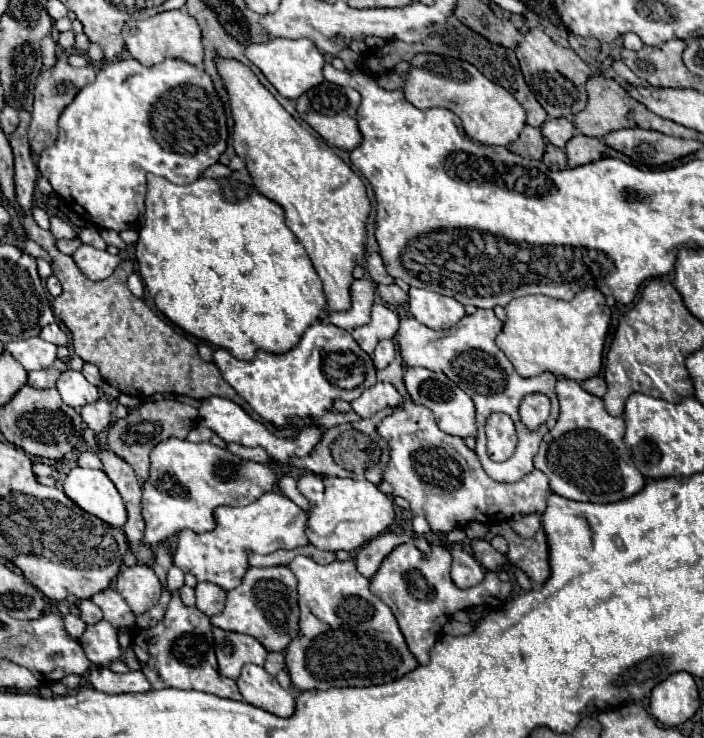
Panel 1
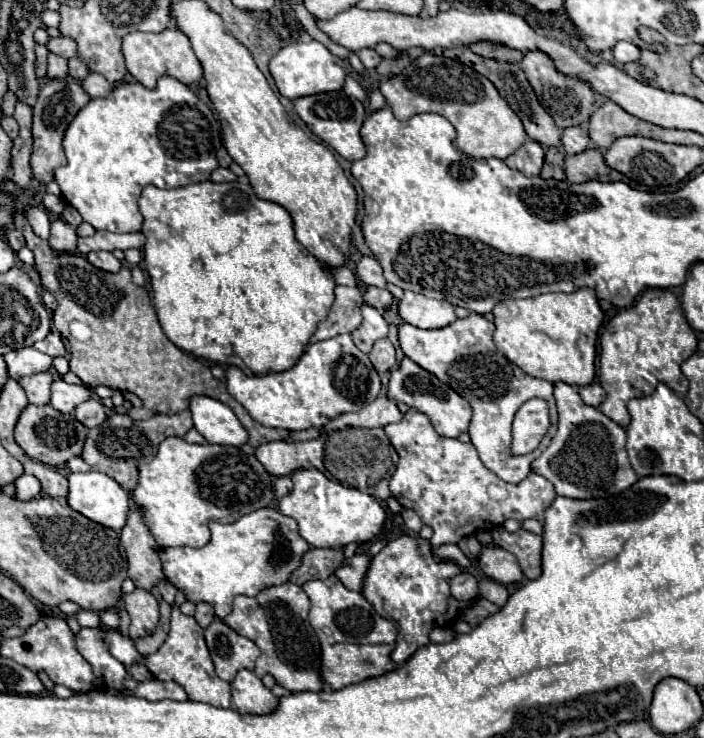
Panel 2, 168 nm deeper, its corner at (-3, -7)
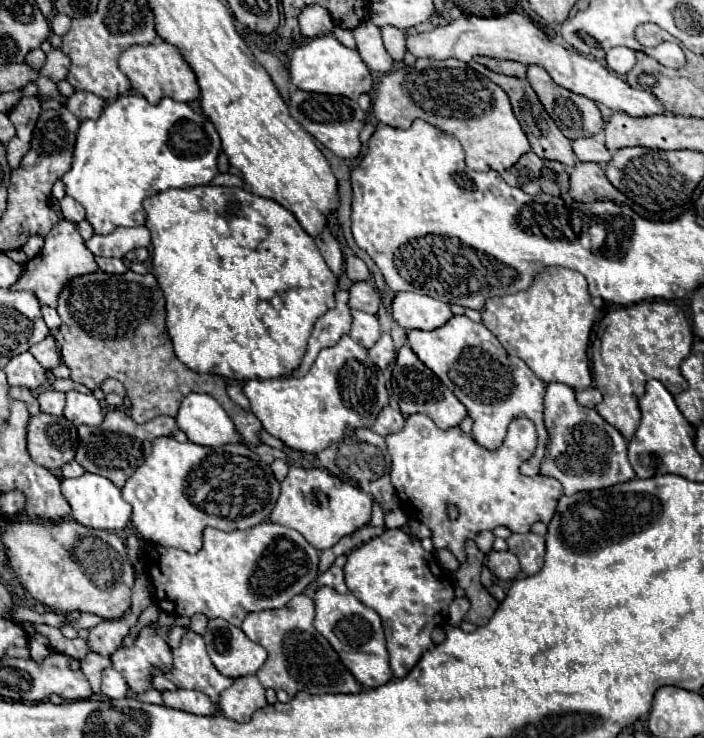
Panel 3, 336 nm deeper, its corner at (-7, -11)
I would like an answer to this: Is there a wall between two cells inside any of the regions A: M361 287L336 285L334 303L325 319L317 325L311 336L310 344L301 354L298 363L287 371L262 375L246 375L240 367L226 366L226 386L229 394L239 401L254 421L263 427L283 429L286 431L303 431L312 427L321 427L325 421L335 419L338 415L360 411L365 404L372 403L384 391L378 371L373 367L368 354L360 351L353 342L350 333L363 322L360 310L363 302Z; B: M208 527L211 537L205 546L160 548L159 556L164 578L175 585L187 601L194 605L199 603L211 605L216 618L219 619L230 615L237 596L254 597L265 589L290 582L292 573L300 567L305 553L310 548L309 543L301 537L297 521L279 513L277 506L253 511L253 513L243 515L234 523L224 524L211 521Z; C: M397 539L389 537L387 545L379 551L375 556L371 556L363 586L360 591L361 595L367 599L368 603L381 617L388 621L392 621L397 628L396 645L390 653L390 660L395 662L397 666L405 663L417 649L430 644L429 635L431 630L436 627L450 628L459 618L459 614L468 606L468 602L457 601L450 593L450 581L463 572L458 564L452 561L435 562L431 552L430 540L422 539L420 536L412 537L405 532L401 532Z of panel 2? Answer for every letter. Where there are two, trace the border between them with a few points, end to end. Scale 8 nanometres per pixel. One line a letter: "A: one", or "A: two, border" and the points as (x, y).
A: two, border (349, 334), (337, 334), (310, 344)
B: one
C: one

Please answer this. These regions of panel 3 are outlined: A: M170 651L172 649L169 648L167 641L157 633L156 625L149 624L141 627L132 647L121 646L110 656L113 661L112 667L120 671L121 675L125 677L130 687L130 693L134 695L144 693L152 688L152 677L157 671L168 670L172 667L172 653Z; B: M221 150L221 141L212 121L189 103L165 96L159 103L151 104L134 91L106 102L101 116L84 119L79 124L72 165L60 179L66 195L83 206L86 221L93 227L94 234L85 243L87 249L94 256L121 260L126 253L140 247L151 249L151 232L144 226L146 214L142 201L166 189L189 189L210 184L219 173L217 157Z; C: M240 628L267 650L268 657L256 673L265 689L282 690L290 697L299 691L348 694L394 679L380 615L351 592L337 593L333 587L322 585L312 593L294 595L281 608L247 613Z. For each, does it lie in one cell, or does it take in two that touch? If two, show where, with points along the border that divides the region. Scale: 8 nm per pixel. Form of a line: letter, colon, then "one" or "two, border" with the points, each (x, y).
A: one
B: two, border (143, 226), (121, 225), (106, 234), (94, 234)
C: two, border (311, 593), (310, 595), (314, 602), (314, 628), (329, 643), (340, 662), (362, 687)

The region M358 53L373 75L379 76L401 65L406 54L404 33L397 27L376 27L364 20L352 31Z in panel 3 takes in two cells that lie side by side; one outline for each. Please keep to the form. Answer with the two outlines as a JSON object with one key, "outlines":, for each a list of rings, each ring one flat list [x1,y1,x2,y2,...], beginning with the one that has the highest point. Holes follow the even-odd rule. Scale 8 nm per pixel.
{"outlines":[[[364,20,352,32,361,60,373,75,379,76,396,69,396,61,391,59,384,47,380,28]],[[384,25,380,27,382,41,387,53,389,53,391,59,396,61,397,65,401,65,403,56,406,54,406,45,404,39,404,33,397,27]]]}

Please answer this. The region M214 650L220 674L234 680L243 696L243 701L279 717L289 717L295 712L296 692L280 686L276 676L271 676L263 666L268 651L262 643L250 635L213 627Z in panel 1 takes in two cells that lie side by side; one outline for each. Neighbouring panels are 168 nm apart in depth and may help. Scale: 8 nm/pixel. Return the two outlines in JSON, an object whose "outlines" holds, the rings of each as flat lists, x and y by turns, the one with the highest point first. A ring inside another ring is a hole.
{"outlines":[[[213,627,214,650,220,674,238,680,246,664,264,666,268,651,250,635]],[[246,664,235,681,243,701,279,717,289,717,295,712,296,692,280,686,276,676,271,676,263,666]]]}

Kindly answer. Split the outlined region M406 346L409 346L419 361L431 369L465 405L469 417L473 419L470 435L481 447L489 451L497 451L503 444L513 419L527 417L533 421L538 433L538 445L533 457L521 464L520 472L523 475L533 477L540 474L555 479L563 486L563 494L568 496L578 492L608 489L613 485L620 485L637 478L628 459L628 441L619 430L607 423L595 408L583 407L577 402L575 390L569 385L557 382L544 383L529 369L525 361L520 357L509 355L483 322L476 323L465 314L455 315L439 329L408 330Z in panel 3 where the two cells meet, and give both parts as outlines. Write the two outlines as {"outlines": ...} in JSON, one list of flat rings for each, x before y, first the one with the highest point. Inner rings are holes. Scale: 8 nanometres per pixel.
{"outlines":[[[465,314,451,317,443,327,432,331,408,330,406,346,465,405,469,417,473,419,470,435,481,447,497,451,513,419,531,419,538,433,538,445,533,457,521,464,520,472,529,477,539,474,548,443,544,414,546,383,529,369,525,361,509,355,483,322,476,323]],[[565,383,546,384,544,400,548,443,540,476,557,480,563,486,563,494,568,496,608,489,637,478,628,459,628,441,595,408,583,407,577,402,574,389]]]}

